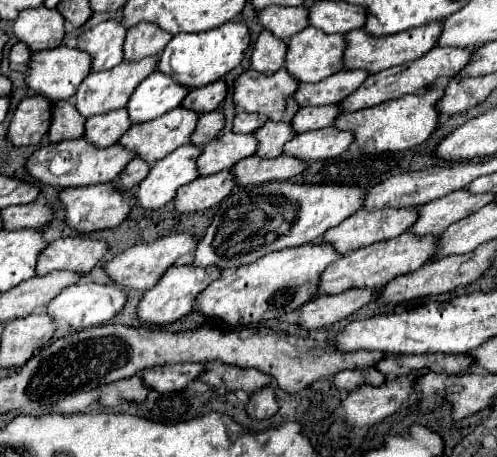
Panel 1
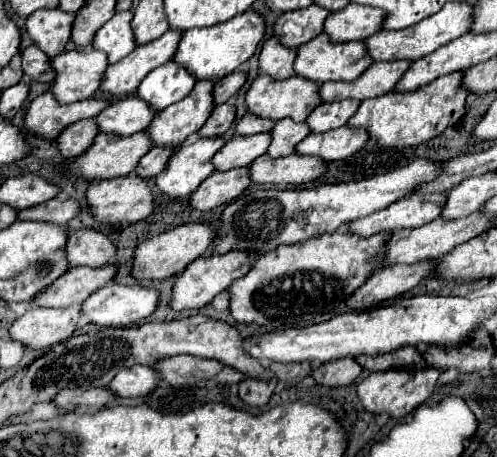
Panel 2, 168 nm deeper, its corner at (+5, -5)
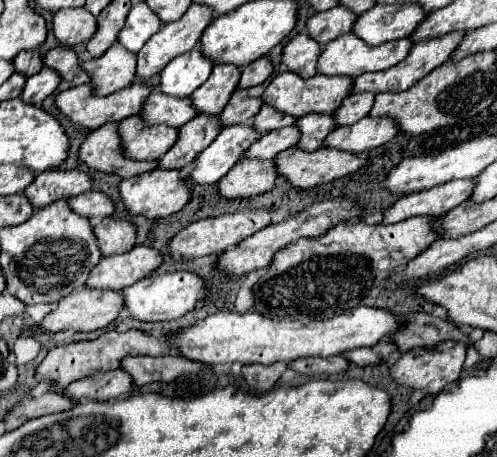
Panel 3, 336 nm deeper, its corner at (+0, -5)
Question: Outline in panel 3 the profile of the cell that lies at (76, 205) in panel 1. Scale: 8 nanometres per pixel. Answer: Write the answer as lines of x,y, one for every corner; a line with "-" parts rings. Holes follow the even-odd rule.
152,170
146,174
140,174
136,178
126,178
118,184
120,190
120,198
124,202
124,208
128,210
128,214
132,216
144,216
144,218
164,218
170,216
174,212
178,212
188,200
190,200
190,192
186,188
186,184
180,180
178,170

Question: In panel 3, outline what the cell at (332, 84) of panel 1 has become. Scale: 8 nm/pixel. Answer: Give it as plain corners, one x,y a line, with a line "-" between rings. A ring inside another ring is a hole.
464,32
462,34
446,34
446,36
440,36
440,38
434,38
434,40
424,40
424,42
416,42
412,46
412,50
408,52
408,58
404,58
402,62
398,62
396,66
388,68
388,70
382,70
382,72
372,72
372,74
362,74
358,76
356,80
352,80
352,94
354,92
374,92
374,94
380,94
380,92
402,92
402,90
408,90
416,80
424,78
426,74
430,74
436,66
444,64
450,54
454,52
454,48
458,46
458,42
462,40

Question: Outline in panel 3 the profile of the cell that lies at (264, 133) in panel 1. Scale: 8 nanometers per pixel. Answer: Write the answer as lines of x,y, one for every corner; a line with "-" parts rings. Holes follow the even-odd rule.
306,114
306,116
298,118
296,126
298,126
300,134
302,134
300,136
300,142
296,142
296,146
300,150
308,150
308,152
318,150
322,146
322,142
324,142
326,134
336,128
334,118
332,116
326,116
326,114
320,114
320,116

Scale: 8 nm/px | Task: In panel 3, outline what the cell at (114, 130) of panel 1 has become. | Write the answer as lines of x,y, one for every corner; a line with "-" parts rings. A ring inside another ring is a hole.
154,90
142,104
140,110
140,120
144,126
154,126
154,124
166,124
172,128
180,128
188,120
196,116
196,110
188,102
190,98
172,98
164,96
160,90

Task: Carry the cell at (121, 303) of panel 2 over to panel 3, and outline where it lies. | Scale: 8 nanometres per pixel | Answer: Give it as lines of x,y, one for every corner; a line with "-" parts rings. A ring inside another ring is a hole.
168,272
162,276
146,276
136,284
122,290
124,296
124,310
128,316
140,322
156,322
156,320
174,320
184,316
188,310
196,306
198,300
204,298
204,284
202,278
190,272

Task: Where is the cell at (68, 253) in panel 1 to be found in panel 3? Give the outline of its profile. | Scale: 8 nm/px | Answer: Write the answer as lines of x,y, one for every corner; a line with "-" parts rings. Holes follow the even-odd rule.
104,218
98,226
94,226
94,234
102,256
130,252
136,242
136,228
126,220

